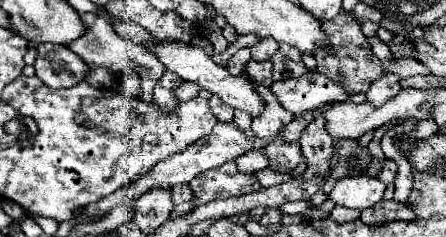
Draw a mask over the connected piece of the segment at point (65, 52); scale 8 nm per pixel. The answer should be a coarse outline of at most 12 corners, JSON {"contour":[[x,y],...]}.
{"contour":[[41,44],[35,74],[71,88],[89,66],[69,48]]}

